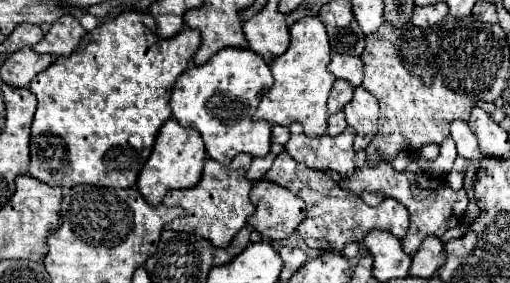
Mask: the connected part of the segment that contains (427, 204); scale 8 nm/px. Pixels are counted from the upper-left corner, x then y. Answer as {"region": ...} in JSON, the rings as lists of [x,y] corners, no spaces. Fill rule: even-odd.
{"region":[[[380,163],[378,167],[364,165],[362,169],[356,169],[356,173],[348,179],[338,177],[338,173],[330,173],[330,177],[342,185],[342,189],[348,189],[356,195],[362,191],[380,191],[388,197],[396,197],[408,211],[410,211],[410,229],[408,235],[402,239],[402,249],[406,255],[414,255],[418,245],[426,235],[440,237],[446,229],[452,229],[460,223],[460,219],[466,213],[468,197],[464,191],[452,191],[444,179],[434,179],[428,173],[408,173],[408,171],[394,171],[390,163]]]}

